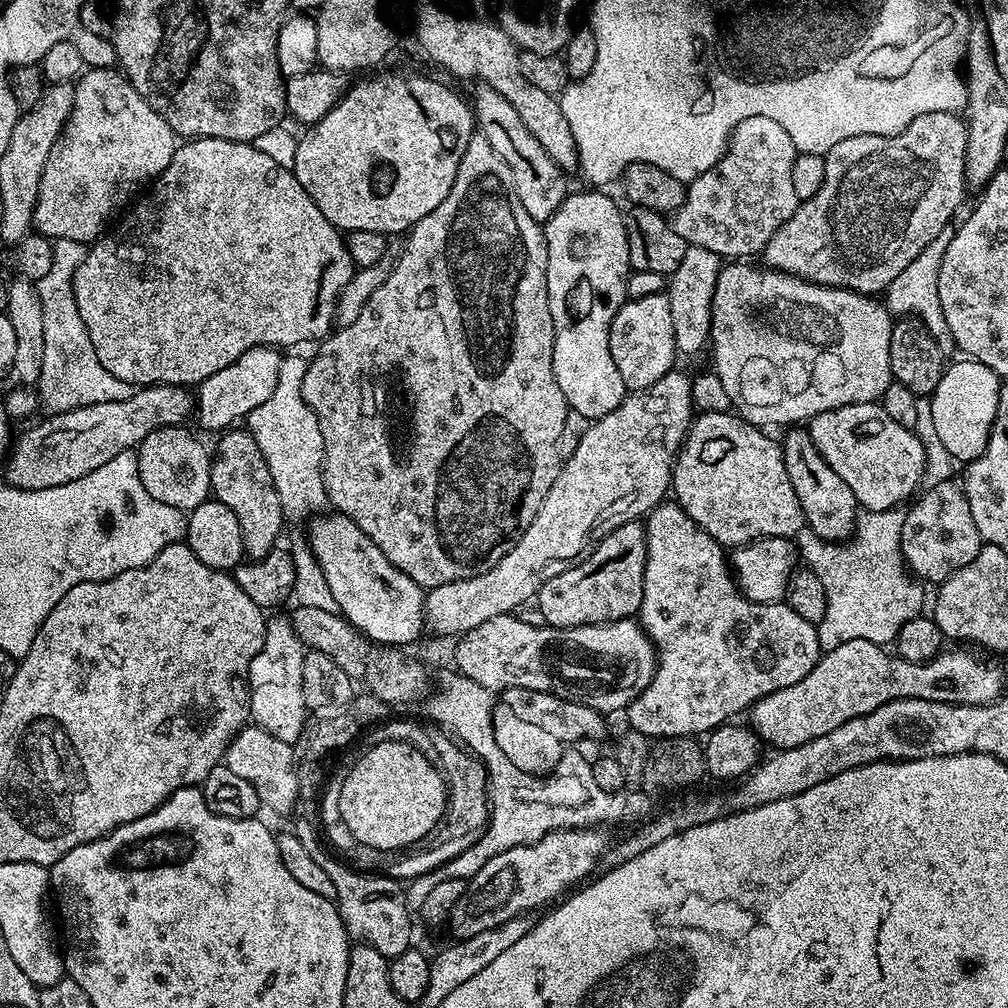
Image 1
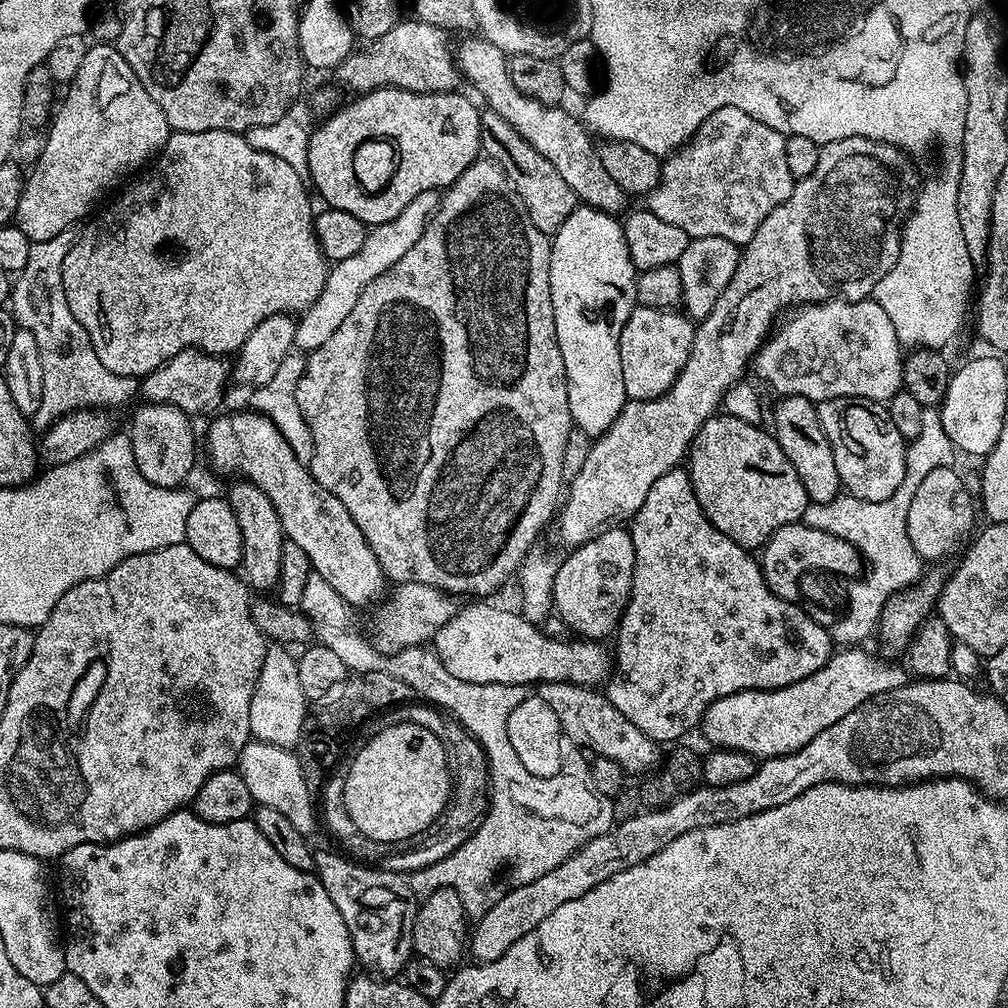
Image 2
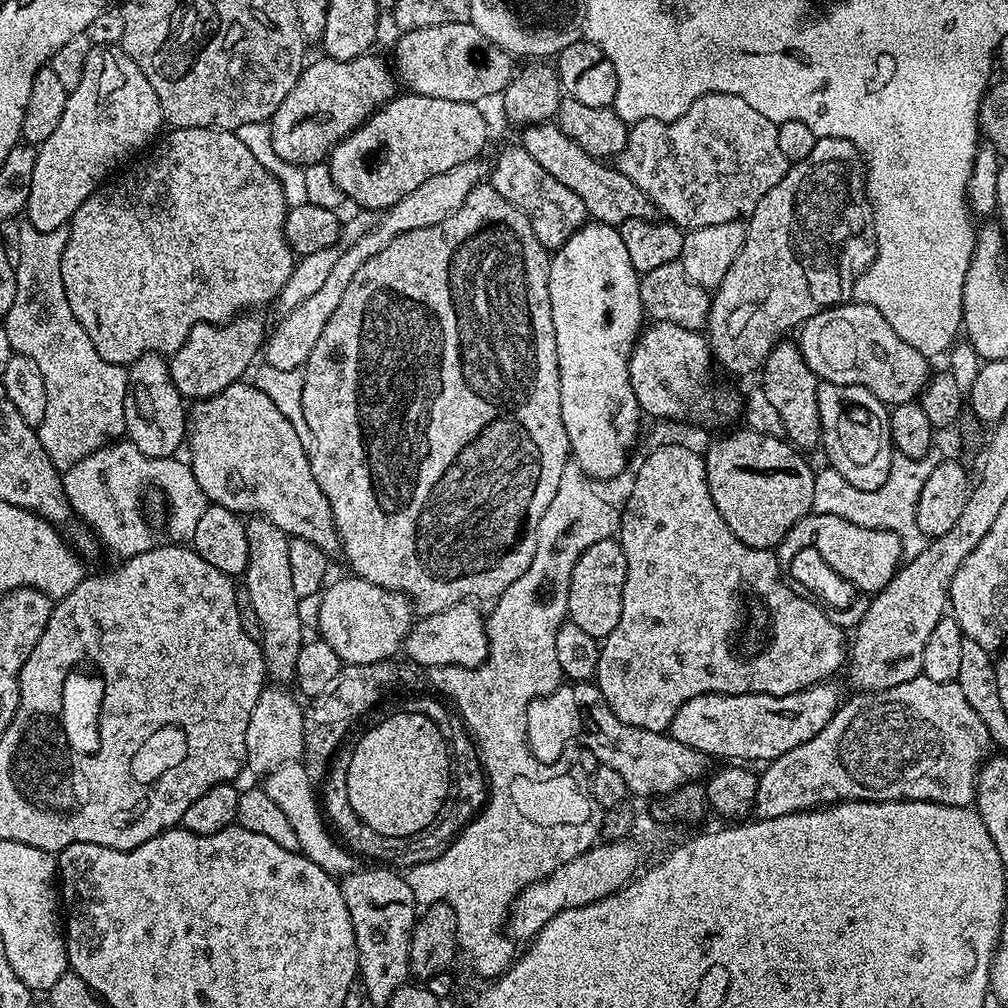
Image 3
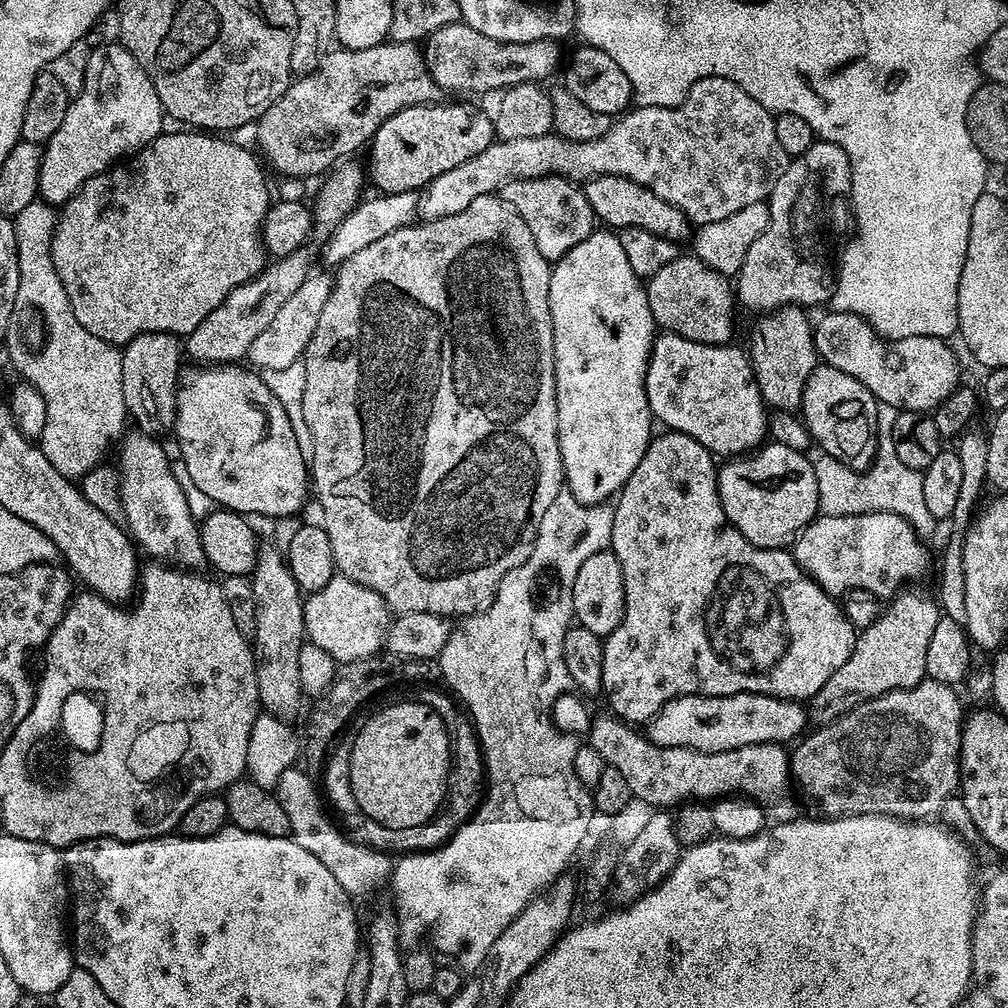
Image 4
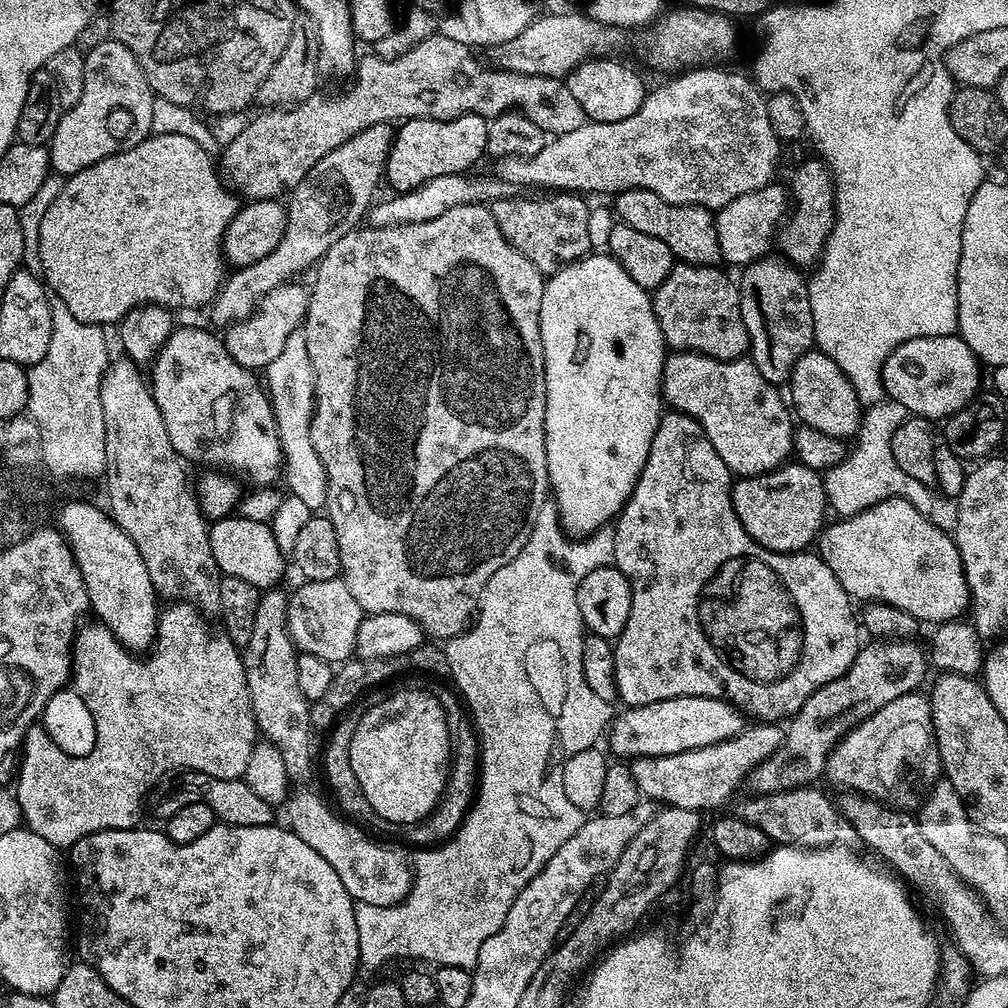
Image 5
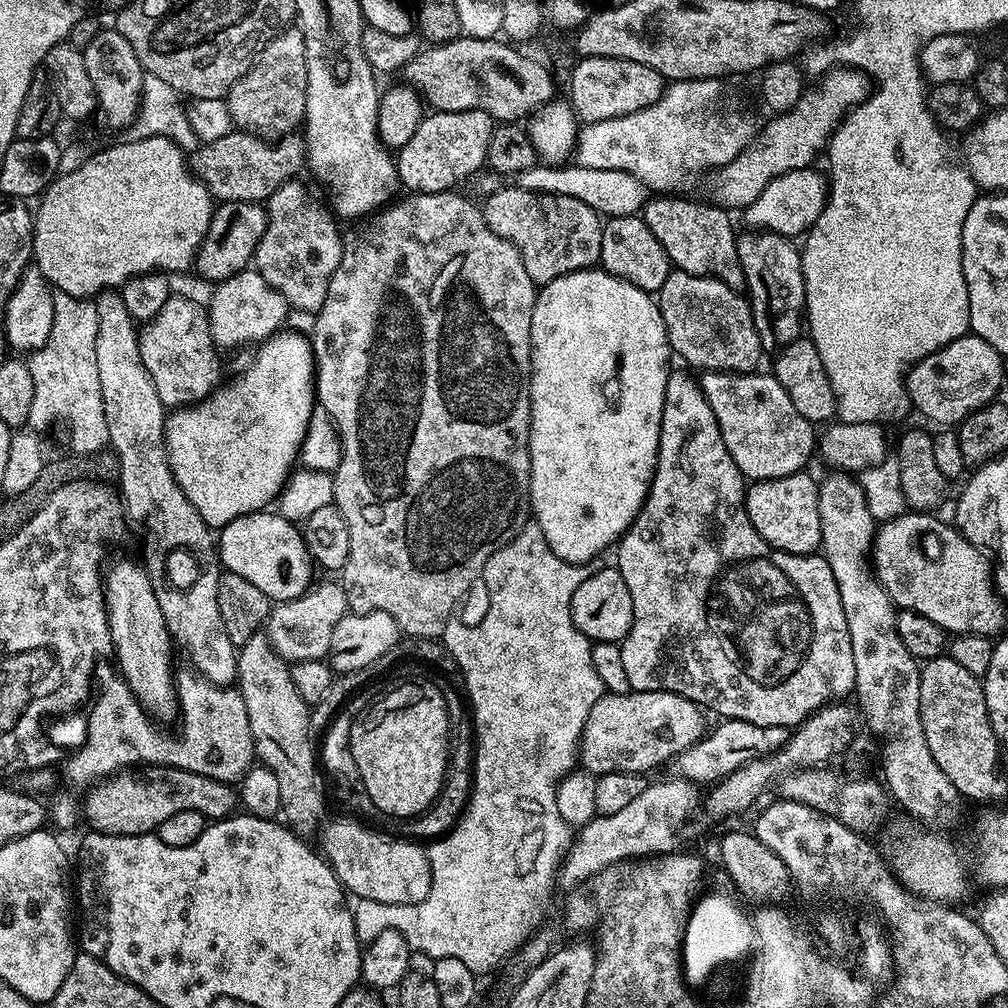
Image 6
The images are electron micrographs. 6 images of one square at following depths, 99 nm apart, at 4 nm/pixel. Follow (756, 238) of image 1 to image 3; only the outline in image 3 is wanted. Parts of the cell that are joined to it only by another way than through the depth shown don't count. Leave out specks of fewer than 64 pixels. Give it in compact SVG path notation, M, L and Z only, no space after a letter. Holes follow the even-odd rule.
M711 92L694 102L676 120L639 120L628 129L628 141L614 167L634 182L671 223L681 230L718 226L718 222L743 221L782 182L790 162L778 146L776 124L734 94Z

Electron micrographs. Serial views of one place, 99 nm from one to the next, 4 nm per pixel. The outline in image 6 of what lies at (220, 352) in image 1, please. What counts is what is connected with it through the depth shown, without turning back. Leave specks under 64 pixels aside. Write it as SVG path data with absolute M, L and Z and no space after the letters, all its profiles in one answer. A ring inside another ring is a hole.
M152 136L129 138L125 144L112 144L105 152L93 151L78 170L70 170L56 177L39 197L34 208L34 219L32 222L32 260L38 270L48 281L57 293L65 296L74 296L77 300L87 300L95 298L109 290L119 290L124 287L124 283L133 280L135 276L146 276L150 272L162 272L173 274L172 272L184 272L193 267L196 263L196 255L200 249L200 244L206 238L206 230L212 221L214 211L214 198L208 192L208 188L196 176L190 167L189 157L185 151L179 147L168 136Z

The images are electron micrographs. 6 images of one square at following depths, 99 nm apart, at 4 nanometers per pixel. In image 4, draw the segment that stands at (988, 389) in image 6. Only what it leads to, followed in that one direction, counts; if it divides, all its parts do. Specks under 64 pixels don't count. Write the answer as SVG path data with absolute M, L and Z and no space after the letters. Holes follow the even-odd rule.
M828 310L828 313L814 324L816 355L821 361L862 382L870 394L874 394L880 404L889 404L893 410L906 412L931 413L944 400L950 398L953 391L961 387L960 364L952 353L947 339L938 336L911 336L901 340L889 340L872 329L867 320L849 312Z

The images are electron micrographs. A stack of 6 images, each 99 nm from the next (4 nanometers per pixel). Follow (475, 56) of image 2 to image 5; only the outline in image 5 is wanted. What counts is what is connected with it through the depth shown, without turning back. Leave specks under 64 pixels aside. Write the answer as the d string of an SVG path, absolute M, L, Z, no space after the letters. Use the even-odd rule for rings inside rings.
M625 188L623 192L615 193L614 200L615 219L619 223L634 226L634 230L642 230L642 234L650 234L650 238L658 238L664 245L670 246L677 261L713 266L721 263L713 209L693 204L671 204L666 202L666 198L658 198L658 194L641 188Z

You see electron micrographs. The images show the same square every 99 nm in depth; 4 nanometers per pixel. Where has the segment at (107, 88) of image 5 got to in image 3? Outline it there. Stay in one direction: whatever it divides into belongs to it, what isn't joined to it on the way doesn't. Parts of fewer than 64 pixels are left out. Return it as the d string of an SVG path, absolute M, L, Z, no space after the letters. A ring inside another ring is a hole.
M92 47L90 58L86 58L86 70L82 70L82 82L78 82L78 86L68 94L62 122L55 127L54 134L36 148L34 182L30 182L30 198L26 209L27 223L43 232L65 227L78 206L82 206L82 202L86 202L86 198L90 198L90 194L117 171L115 168L127 156L135 157L161 135L160 124L164 123L164 111L158 102L158 94L154 94L154 86L150 86L146 74L138 70L136 63L126 55L123 48Z

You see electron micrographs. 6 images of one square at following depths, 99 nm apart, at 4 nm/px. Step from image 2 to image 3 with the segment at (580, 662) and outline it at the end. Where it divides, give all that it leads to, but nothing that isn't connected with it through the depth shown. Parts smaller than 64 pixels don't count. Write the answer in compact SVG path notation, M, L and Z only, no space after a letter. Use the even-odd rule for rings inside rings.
M461 602L438 614L421 615L413 623L402 645L403 655L408 655L413 665L425 670L462 666L476 668L488 658L488 630L485 617L475 603Z

